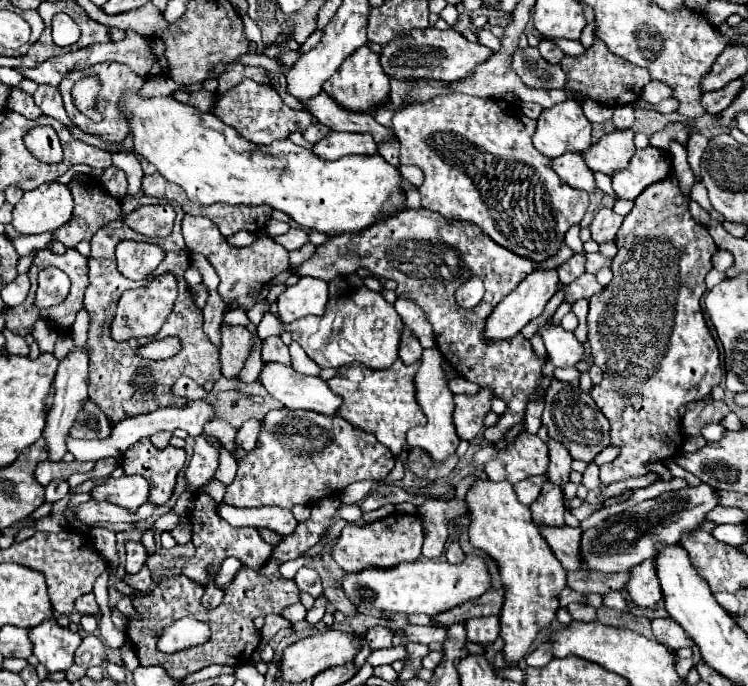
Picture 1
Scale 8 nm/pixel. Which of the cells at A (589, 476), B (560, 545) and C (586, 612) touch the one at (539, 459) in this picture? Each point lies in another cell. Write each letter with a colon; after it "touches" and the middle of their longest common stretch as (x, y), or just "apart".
A: apart
B: apart
C: apart

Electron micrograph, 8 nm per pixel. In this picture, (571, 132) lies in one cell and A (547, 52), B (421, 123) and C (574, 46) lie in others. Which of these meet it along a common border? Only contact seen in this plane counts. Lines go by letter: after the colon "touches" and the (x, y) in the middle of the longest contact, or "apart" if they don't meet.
A: apart
B: touches (534, 144)
C: apart

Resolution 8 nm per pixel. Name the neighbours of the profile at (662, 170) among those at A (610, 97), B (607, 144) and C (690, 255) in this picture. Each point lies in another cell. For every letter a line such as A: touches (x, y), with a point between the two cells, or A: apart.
A: apart
B: touches (627, 165)
C: touches (651, 184)

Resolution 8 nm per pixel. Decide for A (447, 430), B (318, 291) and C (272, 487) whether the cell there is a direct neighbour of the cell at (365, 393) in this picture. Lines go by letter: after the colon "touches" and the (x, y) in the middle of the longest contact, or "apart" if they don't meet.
A: touches (418, 405)
B: apart
C: touches (367, 432)

